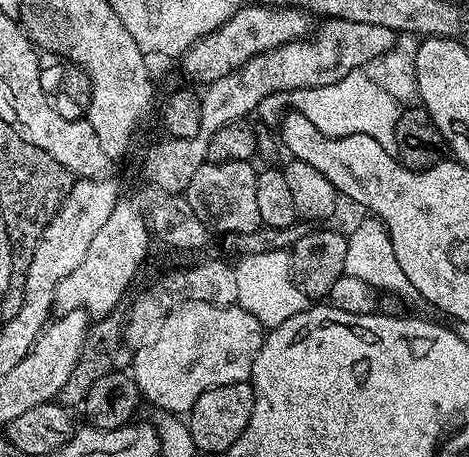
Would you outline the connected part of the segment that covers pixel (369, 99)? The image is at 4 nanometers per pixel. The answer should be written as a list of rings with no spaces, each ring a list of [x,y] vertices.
[[[356,72],[338,80],[335,84],[324,87],[309,87],[307,89],[290,91],[291,106],[296,111],[309,116],[313,124],[325,136],[340,138],[350,134],[373,136],[381,148],[395,150],[395,129],[401,113],[401,106],[393,96],[381,89],[369,78],[366,72]]]

